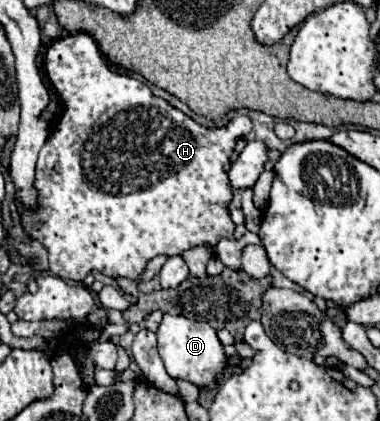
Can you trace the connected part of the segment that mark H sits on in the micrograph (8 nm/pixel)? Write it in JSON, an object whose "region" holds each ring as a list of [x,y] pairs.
{"region":[[[83,32],[65,36],[65,38],[57,38],[49,46],[49,50],[45,52],[45,72],[47,72],[51,84],[55,86],[55,90],[59,92],[59,96],[65,104],[65,110],[63,110],[61,118],[57,120],[57,124],[51,128],[47,142],[43,144],[43,148],[39,152],[37,166],[35,166],[33,188],[37,190],[37,208],[31,210],[31,208],[25,208],[17,202],[17,210],[19,210],[21,226],[23,226],[25,234],[33,240],[39,240],[49,250],[49,270],[53,274],[57,274],[59,278],[67,278],[67,280],[83,280],[91,270],[99,270],[101,274],[111,276],[111,278],[129,278],[129,280],[137,282],[141,272],[145,270],[147,262],[159,254],[177,256],[183,250],[205,244],[205,242],[211,244],[211,248],[215,250],[219,238],[223,238],[223,236],[233,238],[235,224],[233,224],[229,210],[227,210],[227,204],[231,202],[233,190],[231,190],[229,180],[227,180],[227,170],[231,166],[229,158],[231,158],[231,152],[235,148],[237,138],[251,132],[251,120],[247,116],[233,118],[225,128],[213,128],[213,130],[203,128],[201,124],[197,124],[193,118],[189,118],[181,110],[173,108],[163,98],[153,96],[153,92],[143,82],[139,82],[127,74],[111,72],[97,42],[89,34],[83,34]]]}

